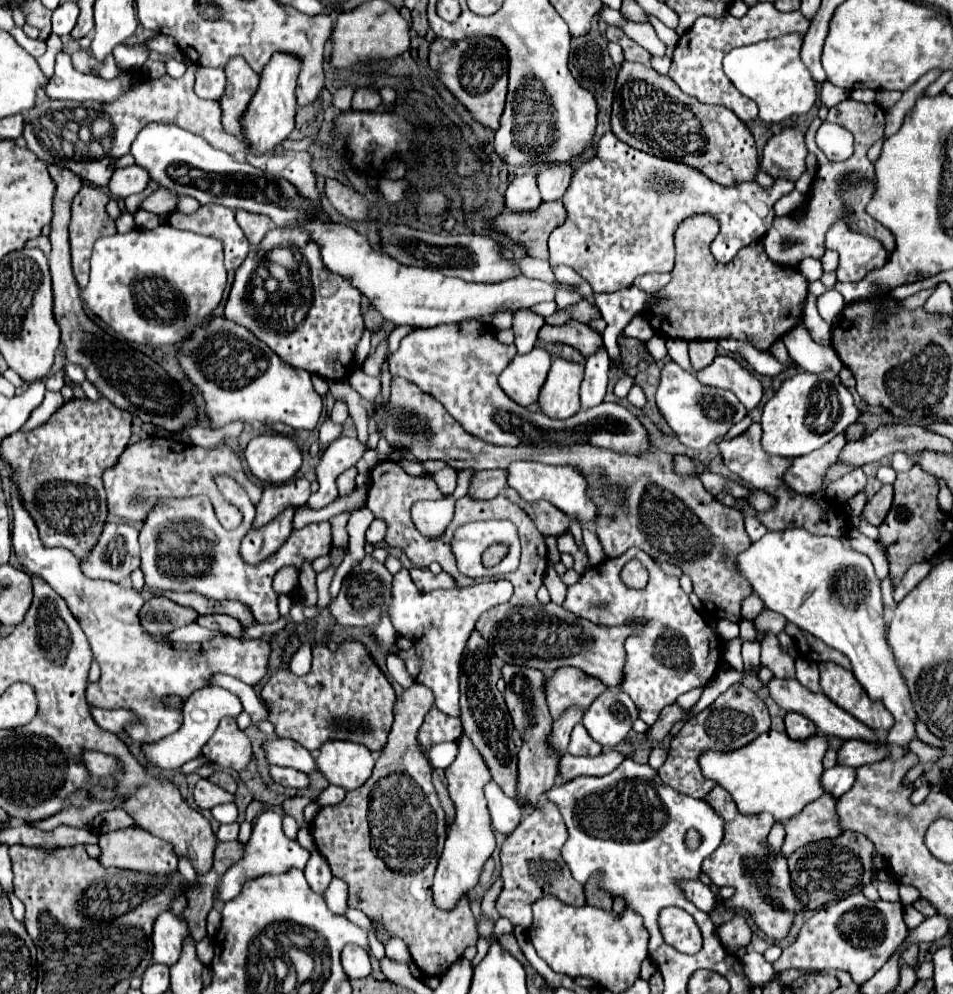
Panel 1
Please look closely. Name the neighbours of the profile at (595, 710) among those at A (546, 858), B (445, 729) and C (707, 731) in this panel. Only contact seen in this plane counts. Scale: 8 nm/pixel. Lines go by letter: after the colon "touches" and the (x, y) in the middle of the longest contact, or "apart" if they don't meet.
A: apart
B: apart
C: apart

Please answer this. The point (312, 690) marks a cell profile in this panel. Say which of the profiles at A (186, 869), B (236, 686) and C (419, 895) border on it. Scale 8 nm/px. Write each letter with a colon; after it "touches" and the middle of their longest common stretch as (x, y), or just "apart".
A: apart
B: touches (266, 707)
C: touches (390, 728)

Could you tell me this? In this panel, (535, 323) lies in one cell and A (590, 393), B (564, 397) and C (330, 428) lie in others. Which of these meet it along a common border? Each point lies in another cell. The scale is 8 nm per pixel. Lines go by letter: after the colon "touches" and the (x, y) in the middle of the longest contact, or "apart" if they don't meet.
A: apart
B: apart
C: apart

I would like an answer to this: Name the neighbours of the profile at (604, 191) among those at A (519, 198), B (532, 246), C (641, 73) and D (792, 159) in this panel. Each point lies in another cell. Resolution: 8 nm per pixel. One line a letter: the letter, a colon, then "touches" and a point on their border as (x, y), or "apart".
A: apart
B: touches (556, 228)
C: touches (677, 162)
D: touches (785, 177)

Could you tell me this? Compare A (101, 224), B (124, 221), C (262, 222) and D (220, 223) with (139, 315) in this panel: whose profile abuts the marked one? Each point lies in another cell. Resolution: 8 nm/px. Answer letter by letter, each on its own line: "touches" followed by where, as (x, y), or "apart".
A: touches (91, 255)
B: touches (126, 232)
C: apart
D: touches (204, 235)

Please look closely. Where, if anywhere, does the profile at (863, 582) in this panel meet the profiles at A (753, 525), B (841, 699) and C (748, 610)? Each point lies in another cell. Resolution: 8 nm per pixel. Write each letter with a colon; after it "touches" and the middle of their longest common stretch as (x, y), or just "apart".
A: touches (761, 537)
B: touches (874, 700)
C: touches (759, 598)

